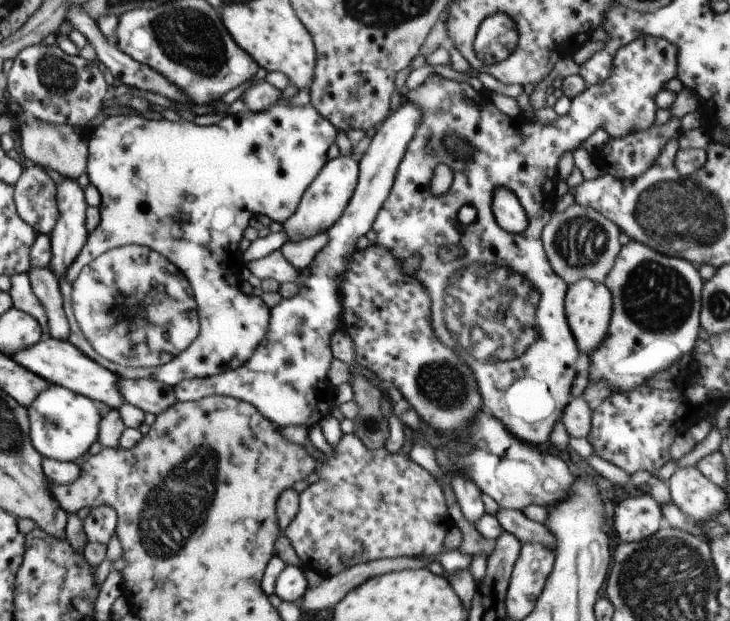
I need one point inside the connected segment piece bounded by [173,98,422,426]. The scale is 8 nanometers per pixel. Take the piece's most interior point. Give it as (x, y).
(286, 380)

